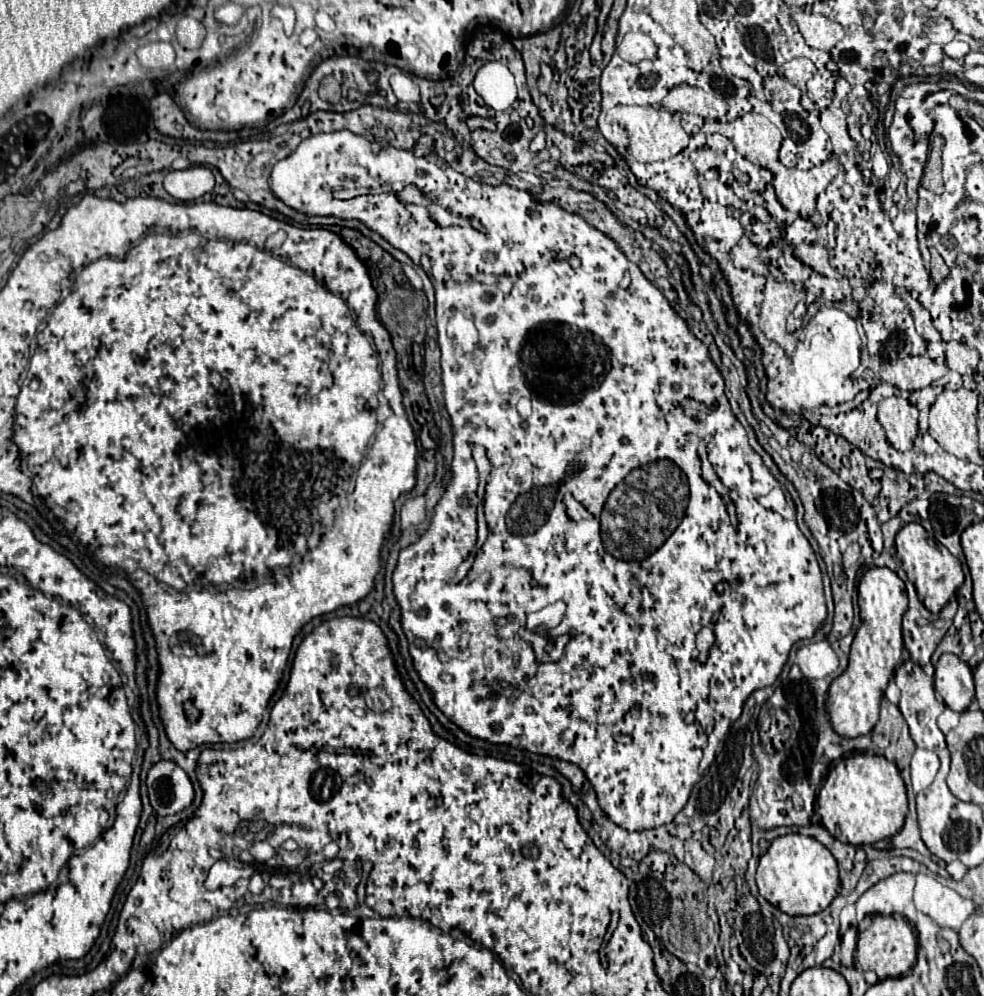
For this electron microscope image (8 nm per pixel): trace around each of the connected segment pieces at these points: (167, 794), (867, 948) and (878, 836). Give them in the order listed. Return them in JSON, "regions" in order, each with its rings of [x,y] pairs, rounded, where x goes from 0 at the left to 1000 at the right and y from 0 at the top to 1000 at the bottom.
{"regions":[[[[170,763],[155,767],[149,777],[149,793],[153,809],[162,819],[180,817],[194,809],[198,801],[198,793],[190,775],[178,765]]],[[[891,918],[887,920],[885,930],[873,938],[869,966],[871,970],[875,970],[875,974],[889,976],[893,984],[918,980],[922,974],[928,972],[930,964],[932,964],[932,940],[926,928],[916,920]]],[[[869,757],[855,761],[847,773],[842,773],[832,793],[830,817],[847,841],[867,849],[908,841],[908,837],[916,833],[916,825],[920,825],[922,817],[922,795],[914,771],[899,759],[891,757]]]]}

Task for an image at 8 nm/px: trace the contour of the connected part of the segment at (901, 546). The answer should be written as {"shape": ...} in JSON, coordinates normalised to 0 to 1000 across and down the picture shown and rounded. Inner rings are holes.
{"shape":[[[930,524],[914,532],[910,540],[910,550],[912,550],[912,560],[918,564],[918,572],[922,574],[924,582],[930,586],[938,608],[942,612],[948,612],[948,616],[954,616],[981,582],[975,562],[960,548],[956,548],[948,538],[944,538],[936,526]]]}

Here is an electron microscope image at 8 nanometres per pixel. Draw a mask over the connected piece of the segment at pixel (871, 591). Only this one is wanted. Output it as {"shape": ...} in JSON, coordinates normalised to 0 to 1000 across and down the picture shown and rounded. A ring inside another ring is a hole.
{"shape":[[[883,570],[873,584],[873,618],[875,629],[863,655],[861,673],[849,681],[840,695],[840,715],[847,733],[857,741],[883,737],[893,723],[893,707],[901,685],[905,683],[918,655],[916,620],[922,612],[922,596],[918,582],[903,570]]]}

